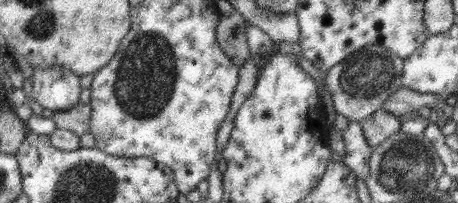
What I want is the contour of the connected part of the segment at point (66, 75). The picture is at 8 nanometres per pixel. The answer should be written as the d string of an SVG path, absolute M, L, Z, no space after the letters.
M35 67L31 97L53 112L75 106L80 102L81 77L70 70L66 67Z

